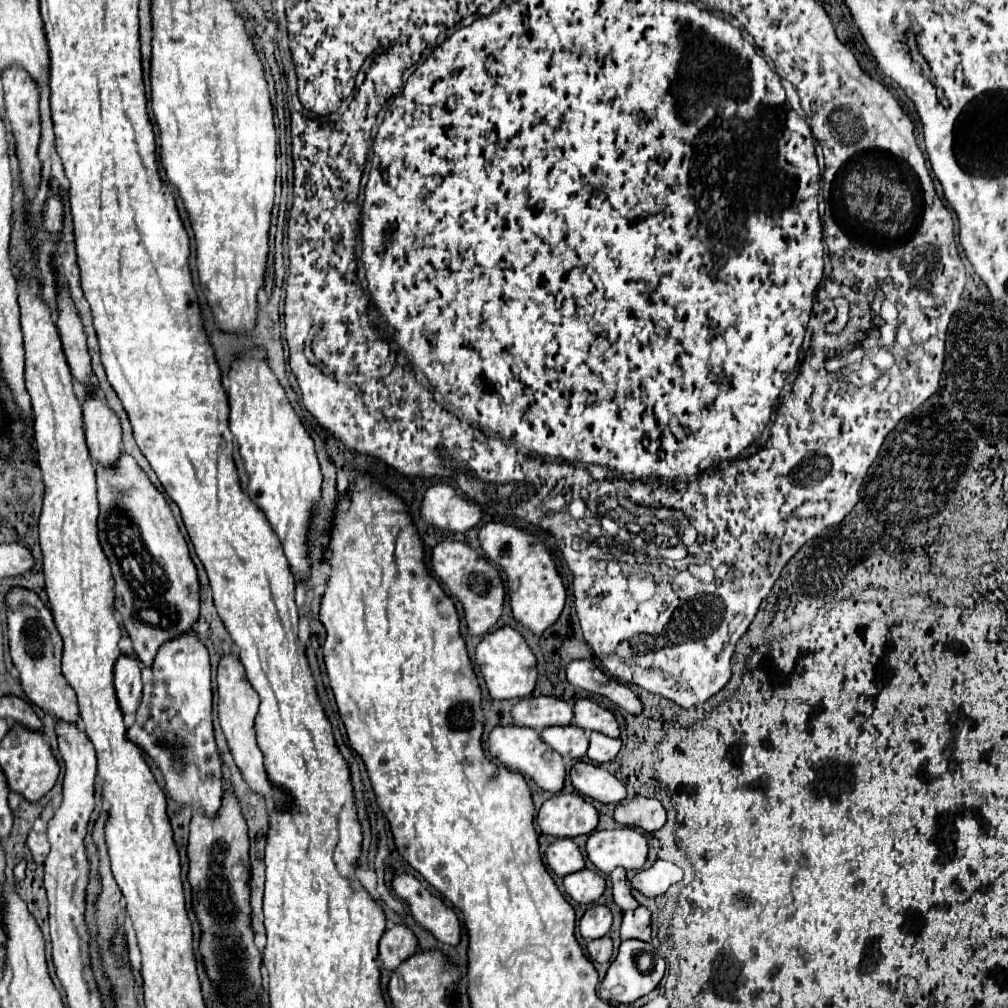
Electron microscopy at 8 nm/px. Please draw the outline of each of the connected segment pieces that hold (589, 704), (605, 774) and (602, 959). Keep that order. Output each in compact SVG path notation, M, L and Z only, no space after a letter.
M580 698L574 704L574 722L576 726L580 726L582 730L596 730L602 732L610 738L618 738L620 730L618 730L618 722L614 718L614 714L606 708L602 708L600 704L596 704L590 698Z
M576 762L570 768L570 780L572 786L586 798L610 804L610 802L620 802L626 798L626 788L624 784L612 776L608 770L592 764L592 762Z
M602 936L598 940L590 940L586 944L586 950L588 950L588 956L598 962L598 964L606 964L610 962L612 958L612 940L610 936Z

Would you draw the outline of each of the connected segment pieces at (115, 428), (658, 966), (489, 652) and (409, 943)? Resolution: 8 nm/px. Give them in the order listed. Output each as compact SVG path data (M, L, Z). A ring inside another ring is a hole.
M90 394L84 410L84 430L90 456L96 464L114 468L122 456L122 428L118 416L110 410L108 402L98 394Z
M624 940L618 948L618 956L610 962L610 968L600 982L600 998L614 1004L632 1004L638 998L652 992L664 976L664 958L652 948L650 942Z
M510 626L498 628L482 638L476 646L476 664L484 676L488 692L494 700L512 700L532 694L536 684L536 658L522 638L522 634Z
M397 924L380 938L380 960L386 970L394 972L404 960L418 952L418 938L412 930Z

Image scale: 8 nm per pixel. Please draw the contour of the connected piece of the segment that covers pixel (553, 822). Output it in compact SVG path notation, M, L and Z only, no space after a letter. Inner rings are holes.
M554 794L538 810L536 822L548 836L574 838L596 828L598 812L578 794Z

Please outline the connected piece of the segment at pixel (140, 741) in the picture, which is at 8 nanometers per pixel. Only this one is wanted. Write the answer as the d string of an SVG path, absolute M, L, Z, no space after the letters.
M194 632L166 642L152 666L152 680L144 684L136 722L128 738L136 742L158 766L168 796L182 806L198 806L208 818L216 818L224 796L222 758L212 726L212 680L206 646Z

